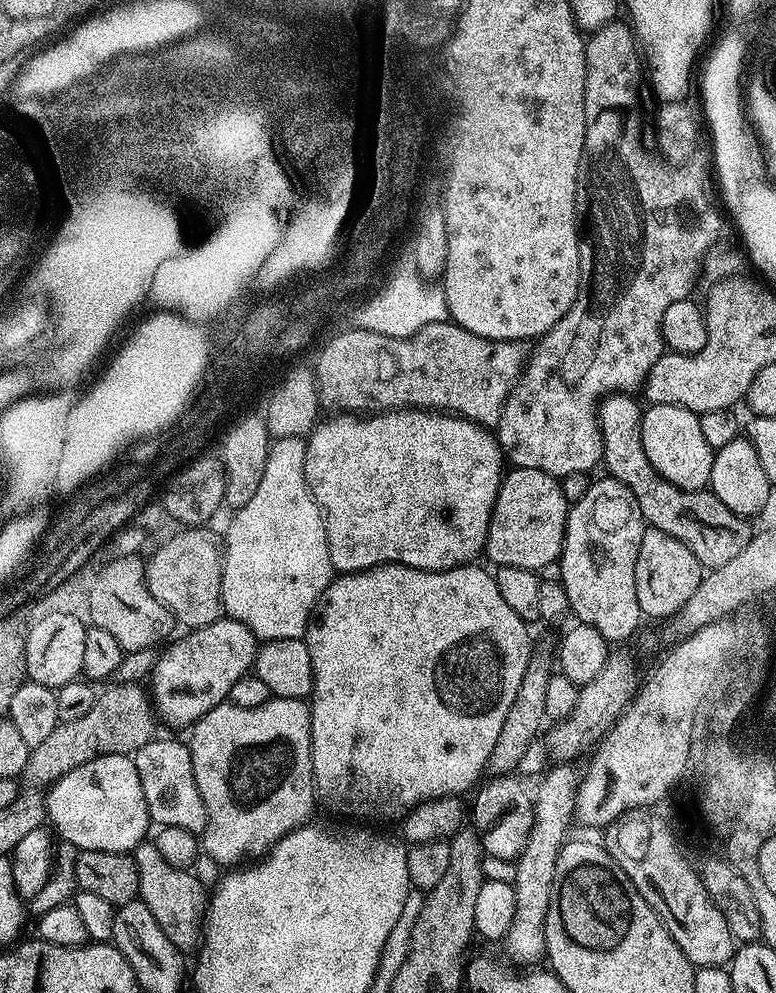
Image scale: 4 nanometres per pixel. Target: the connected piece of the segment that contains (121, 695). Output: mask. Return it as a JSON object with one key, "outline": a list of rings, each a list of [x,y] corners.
{"outline":[[[113,683],[111,687],[97,695],[90,714],[85,714],[82,718],[76,719],[75,722],[60,722],[56,724],[54,730],[50,730],[49,736],[44,741],[38,742],[38,746],[30,749],[22,777],[23,783],[29,789],[47,790],[56,781],[62,779],[63,776],[70,774],[70,770],[78,770],[78,766],[82,766],[94,758],[135,754],[139,748],[146,746],[146,742],[154,739],[154,732],[152,732],[154,710],[150,705],[150,698],[145,689],[143,692],[143,687],[140,684]]]}

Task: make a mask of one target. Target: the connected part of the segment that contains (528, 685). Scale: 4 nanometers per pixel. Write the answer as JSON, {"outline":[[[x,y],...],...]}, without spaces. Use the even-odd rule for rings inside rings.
{"outline":[[[537,643],[532,649],[530,662],[526,662],[526,674],[522,674],[522,682],[518,685],[518,695],[510,711],[506,713],[506,722],[502,722],[502,731],[498,733],[498,742],[494,742],[494,750],[490,750],[490,758],[486,769],[492,778],[508,778],[519,769],[526,750],[537,743],[536,735],[546,724],[546,689],[550,678],[554,675],[554,652],[546,645]],[[513,771],[513,772],[512,772]]]}

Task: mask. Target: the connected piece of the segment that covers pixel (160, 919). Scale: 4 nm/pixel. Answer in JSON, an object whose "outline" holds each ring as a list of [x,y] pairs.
{"outline":[[[145,842],[134,849],[134,859],[138,866],[138,899],[154,914],[154,922],[162,926],[162,934],[174,942],[181,953],[188,954],[192,947],[202,940],[202,929],[206,923],[206,909],[210,899],[206,886],[187,868],[170,866],[156,849],[155,843]]]}

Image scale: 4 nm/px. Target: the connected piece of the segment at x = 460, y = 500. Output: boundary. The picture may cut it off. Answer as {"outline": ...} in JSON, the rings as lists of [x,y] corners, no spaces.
{"outline":[[[411,406],[380,410],[375,414],[336,414],[333,420],[328,420],[325,424],[324,422],[325,420],[317,423],[307,437],[304,445],[304,473],[308,489],[324,515],[330,562],[337,573],[361,572],[367,568],[376,568],[379,564],[405,564],[427,572],[445,572],[479,561],[479,556],[484,552],[484,544],[488,541],[488,527],[494,502],[498,498],[500,482],[506,471],[506,457],[500,451],[500,442],[487,427],[455,414],[445,414],[439,410],[421,410]]]}

